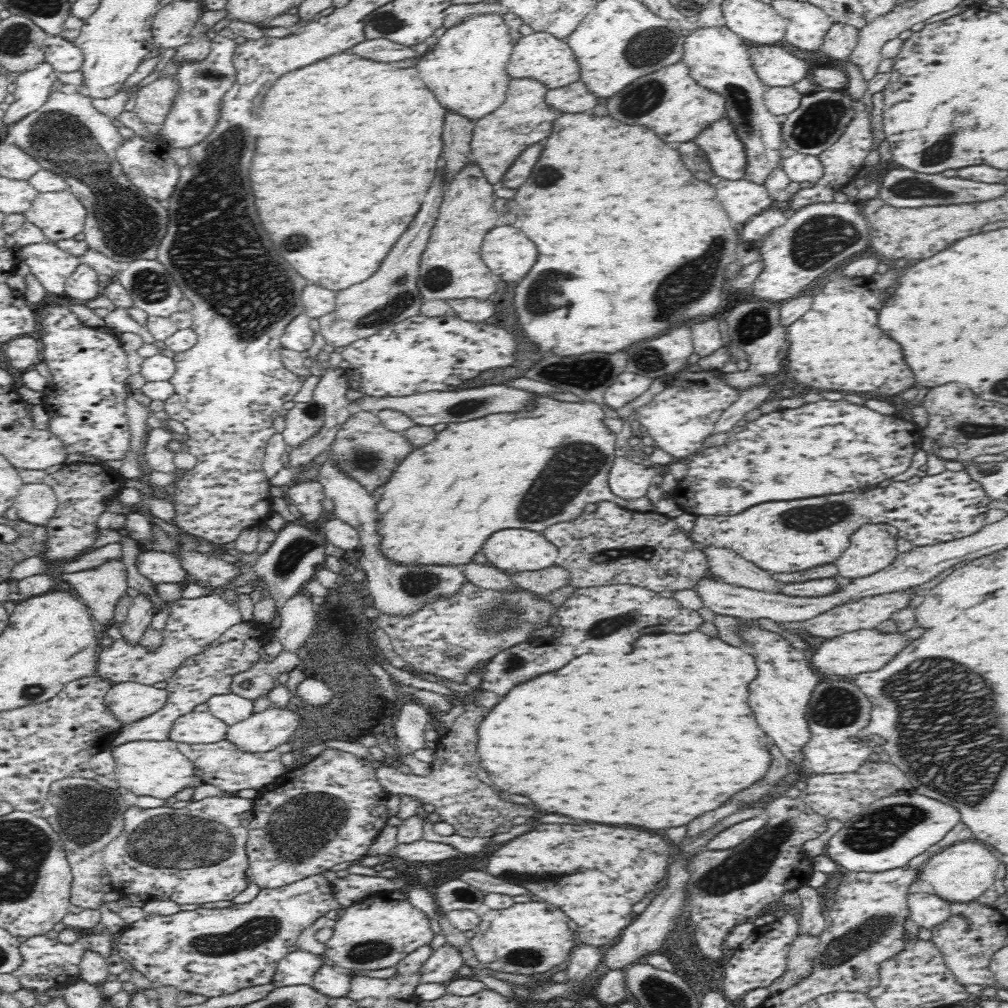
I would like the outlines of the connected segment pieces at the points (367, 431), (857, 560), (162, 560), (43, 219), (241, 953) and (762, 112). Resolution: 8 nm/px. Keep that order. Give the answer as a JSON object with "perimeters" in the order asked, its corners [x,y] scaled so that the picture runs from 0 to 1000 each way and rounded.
{"perimeters":[[[[361,407],[349,411],[335,427],[327,453],[347,474],[354,476],[365,488],[383,480],[393,462],[411,446],[411,442],[397,431],[388,429],[379,421],[372,409]]],[[[873,520],[852,522],[842,532],[842,541],[839,543],[839,546],[826,557],[830,563],[830,568],[833,571],[837,571],[837,573],[855,573],[855,571],[863,571],[863,569],[883,562],[892,549],[889,545],[889,535],[883,528],[873,524]]],[[[140,546],[134,562],[139,569],[151,577],[187,577],[187,569],[179,561],[175,549]]],[[[70,189],[38,191],[25,210],[28,220],[43,228],[47,240],[73,236],[82,230],[85,207]]],[[[313,867],[285,879],[260,882],[246,896],[224,901],[197,900],[171,909],[148,907],[123,922],[118,946],[156,978],[174,979],[185,987],[232,986],[248,978],[270,975],[277,952],[292,942],[300,924],[335,901],[328,876]]],[[[720,25],[699,27],[687,31],[679,38],[676,61],[685,66],[685,75],[690,81],[718,96],[721,116],[739,145],[742,165],[737,178],[759,183],[764,171],[773,165],[781,143],[776,137],[775,119],[758,103],[762,85],[756,83],[746,65],[743,47]]]]}

